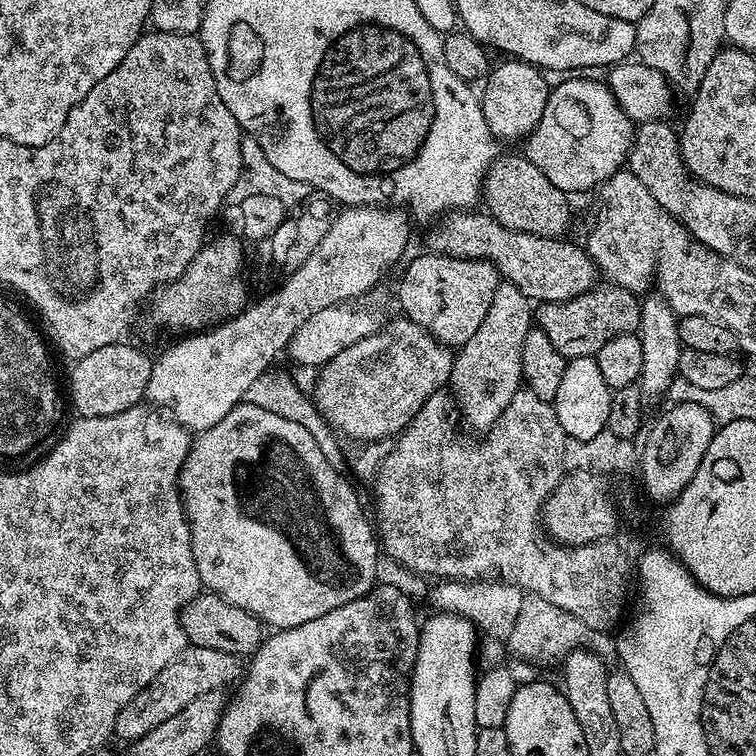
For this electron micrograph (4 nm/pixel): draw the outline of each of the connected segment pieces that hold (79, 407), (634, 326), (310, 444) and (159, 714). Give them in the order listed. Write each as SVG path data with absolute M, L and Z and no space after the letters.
M117 342L110 346L102 346L102 350L94 350L94 354L86 354L86 358L75 361L71 365L72 373L68 376L68 396L76 407L75 415L81 416L113 416L137 407L145 399L148 376L151 374L153 357L147 356L140 348L132 344Z
M600 282L591 290L578 294L569 300L562 302L544 302L535 309L534 312L535 327L540 328L554 342L554 346L563 354L565 358L574 356L595 357L598 350L610 338L620 335L622 332L635 333L640 326L640 300L637 293L631 292L629 288L620 288L611 282Z
M239 403L217 425L201 431L188 450L188 457L180 471L179 482L180 500L184 504L184 513L190 526L194 562L198 566L201 585L226 602L254 614L265 625L273 624L271 627L276 630L302 626L302 622L322 618L322 614L330 614L330 610L371 592L378 580L376 563L379 562L381 556L378 551L378 536L374 531L374 524L369 513L368 516L364 513L364 508L360 505L351 482L344 475L343 471L335 469L326 460L322 450L319 449L318 442L311 437L305 425L271 413L268 409L260 409L254 404Z
M189 646L174 662L166 666L155 678L139 692L127 708L123 708L116 719L115 735L121 736L125 742L133 742L142 738L148 731L161 726L168 718L174 717L180 711L194 702L202 694L210 691L227 689L227 684L235 685L242 676L241 657L210 648Z

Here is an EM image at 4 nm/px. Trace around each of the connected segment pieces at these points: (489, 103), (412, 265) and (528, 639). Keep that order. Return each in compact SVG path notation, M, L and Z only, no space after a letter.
M515 58L505 61L505 64L500 64L497 68L495 65L483 81L485 92L480 96L482 114L486 118L486 126L490 126L497 141L523 141L538 126L546 110L550 84L544 81L545 73L535 64L527 64L525 60Z
M431 250L425 251L425 256L416 256L404 268L404 273L400 276L400 308L407 319L412 320L418 326L422 326L422 330L429 332L436 341L453 350L459 350L463 344L470 342L470 337L478 330L478 326L482 326L482 318L486 318L486 310L490 310L490 302L494 299L494 290L498 290L498 286L502 283L502 277L496 268L485 260L463 260L462 258L454 258L453 256L443 256L440 252Z
M532 594L518 610L518 622L514 622L514 630L510 630L506 644L524 660L537 660L540 664L548 664L551 660L563 661L576 648L583 647L608 658L612 652L610 637L611 635L603 632L596 632L574 614L554 606L554 602L548 602L541 596Z

